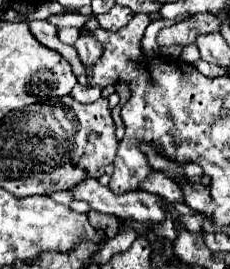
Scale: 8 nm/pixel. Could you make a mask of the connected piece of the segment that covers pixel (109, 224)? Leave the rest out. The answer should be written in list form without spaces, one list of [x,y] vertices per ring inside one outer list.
[[[89,211],[87,215],[89,215],[89,223],[91,223],[97,231],[103,231],[105,241],[117,235],[117,231],[119,231],[117,217],[103,217],[103,215],[97,213],[97,211]]]

